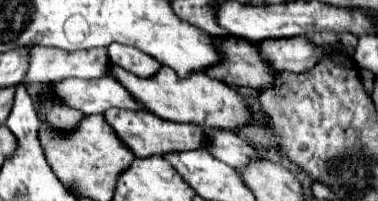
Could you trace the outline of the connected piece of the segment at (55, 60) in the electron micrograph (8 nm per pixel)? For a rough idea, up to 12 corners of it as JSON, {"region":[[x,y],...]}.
{"region":[[29,47],[27,83],[95,79],[109,71],[107,49]]}

